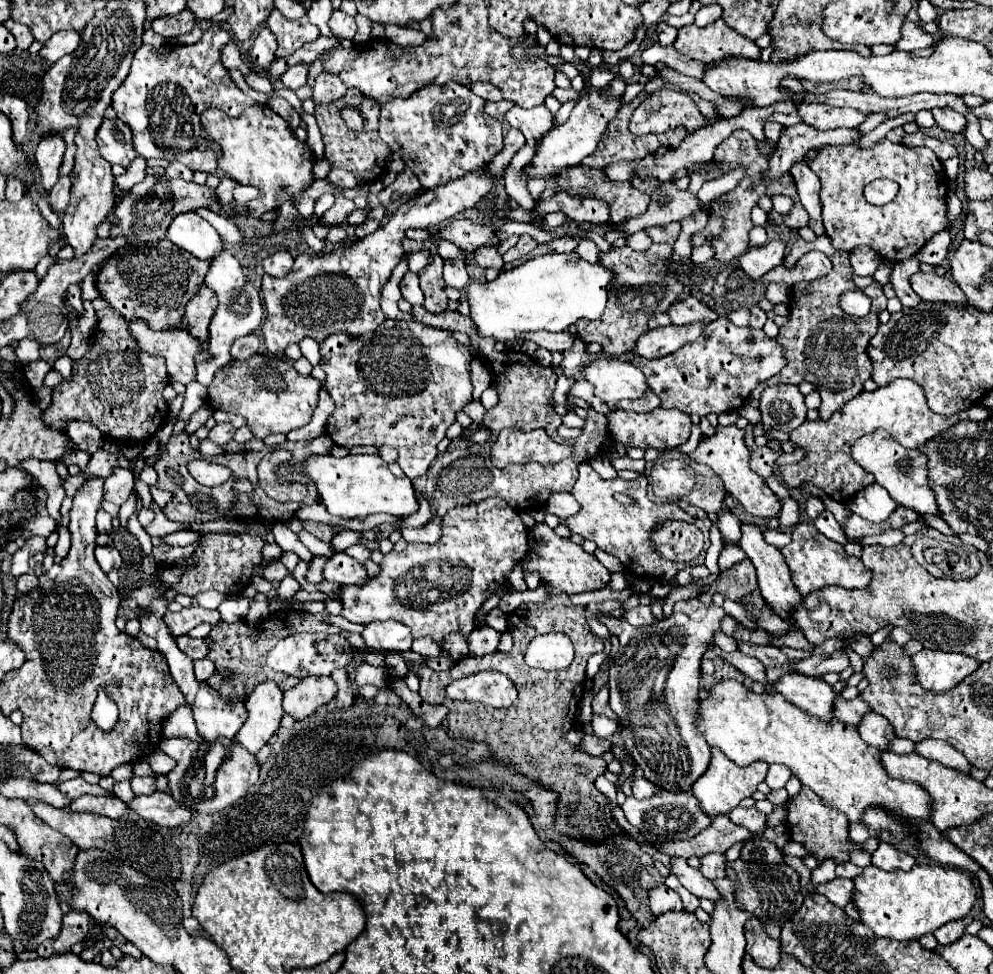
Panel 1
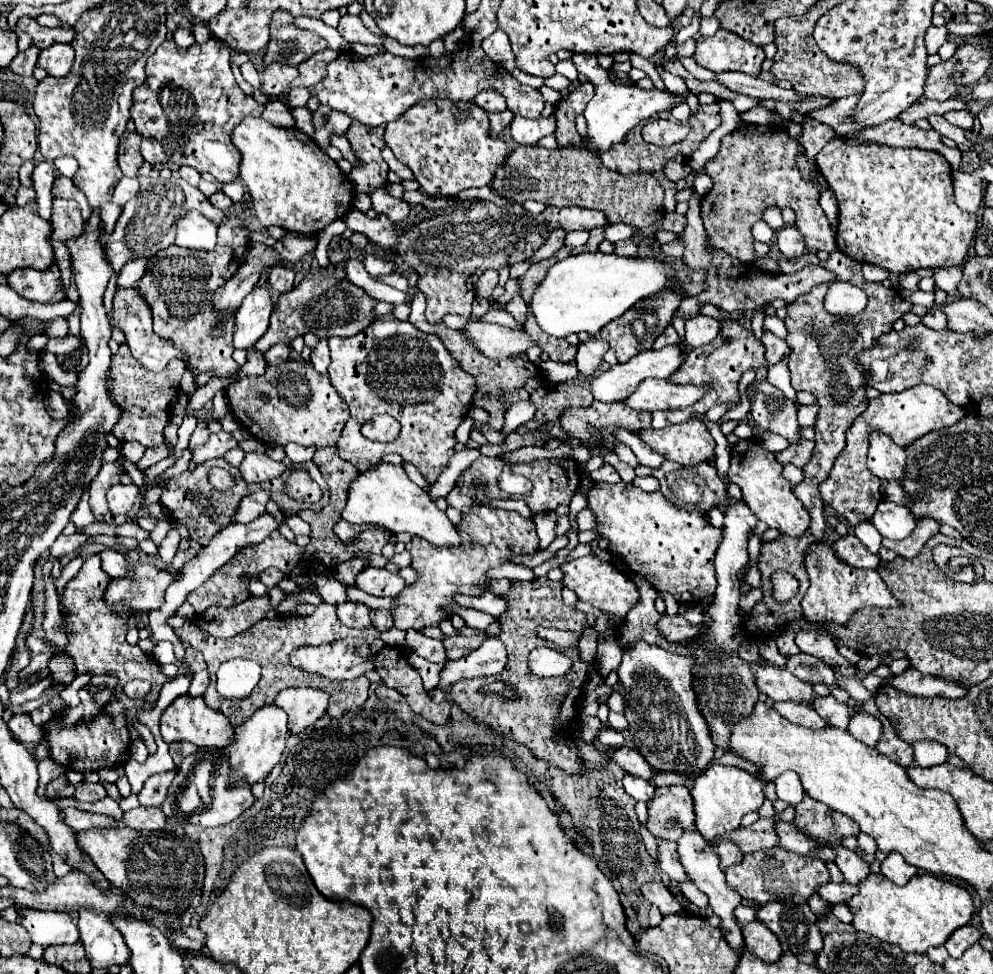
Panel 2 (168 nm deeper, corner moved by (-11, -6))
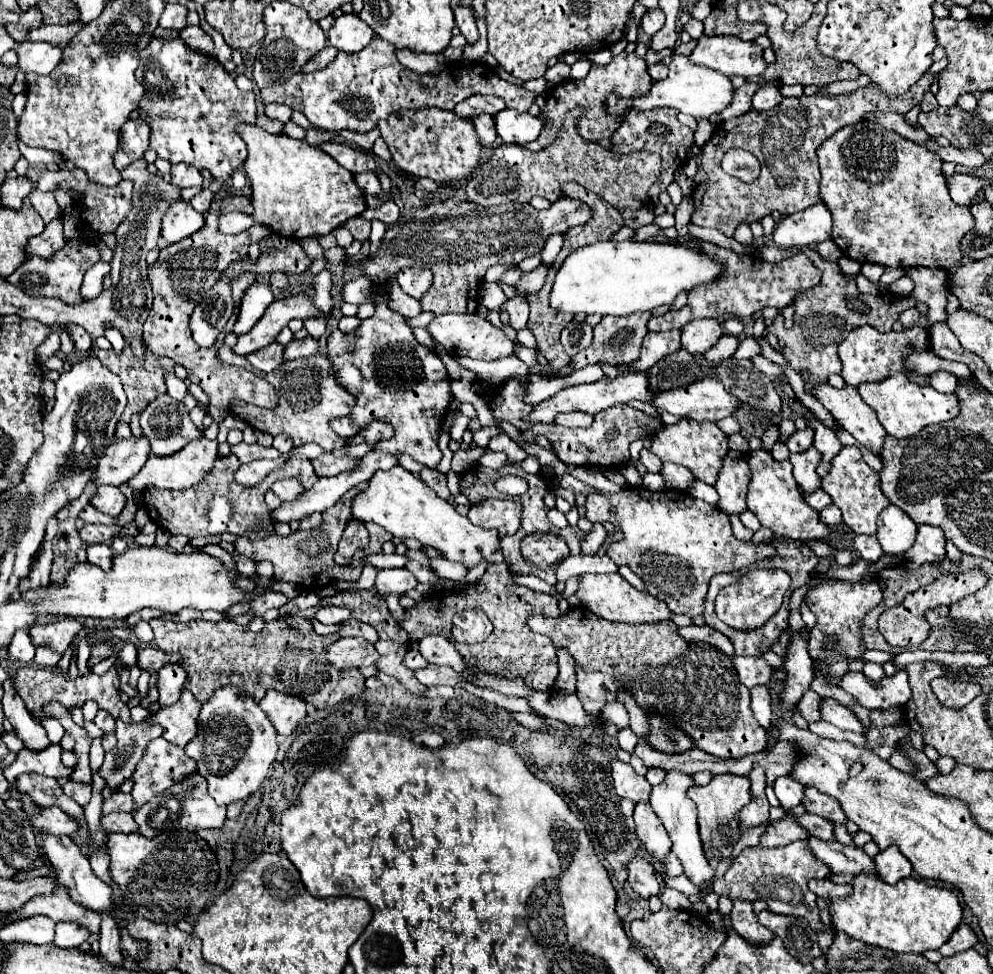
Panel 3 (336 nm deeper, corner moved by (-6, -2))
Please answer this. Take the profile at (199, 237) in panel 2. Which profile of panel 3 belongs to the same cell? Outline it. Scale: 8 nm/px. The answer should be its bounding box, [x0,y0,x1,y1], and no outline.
[161,201,203,243]

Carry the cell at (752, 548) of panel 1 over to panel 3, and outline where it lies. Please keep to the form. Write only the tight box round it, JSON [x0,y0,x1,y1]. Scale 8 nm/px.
[841,671,909,709]

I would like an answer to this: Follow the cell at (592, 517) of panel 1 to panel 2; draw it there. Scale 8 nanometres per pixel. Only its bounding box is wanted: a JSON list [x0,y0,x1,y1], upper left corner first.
[588,483,722,603]

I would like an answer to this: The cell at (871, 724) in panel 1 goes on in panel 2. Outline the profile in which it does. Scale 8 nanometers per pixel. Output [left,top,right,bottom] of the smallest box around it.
[848,709,882,747]

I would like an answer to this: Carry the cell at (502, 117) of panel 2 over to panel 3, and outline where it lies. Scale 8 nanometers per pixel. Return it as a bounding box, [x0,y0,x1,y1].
[473,115,497,147]

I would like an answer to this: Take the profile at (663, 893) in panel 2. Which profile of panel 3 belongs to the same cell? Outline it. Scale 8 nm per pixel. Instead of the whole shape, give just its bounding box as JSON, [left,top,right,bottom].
[627,855,661,899]

